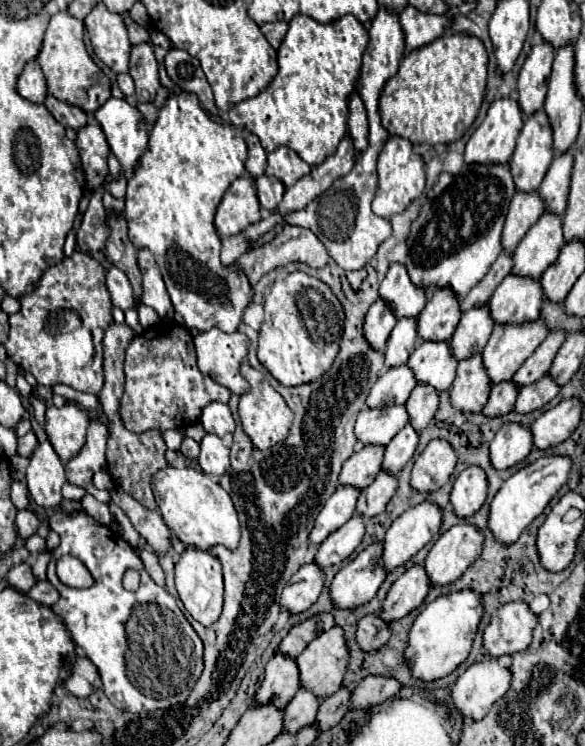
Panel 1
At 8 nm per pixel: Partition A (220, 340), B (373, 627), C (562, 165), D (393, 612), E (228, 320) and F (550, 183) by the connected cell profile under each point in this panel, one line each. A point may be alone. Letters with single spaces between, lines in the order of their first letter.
A
B
C F
D
E

